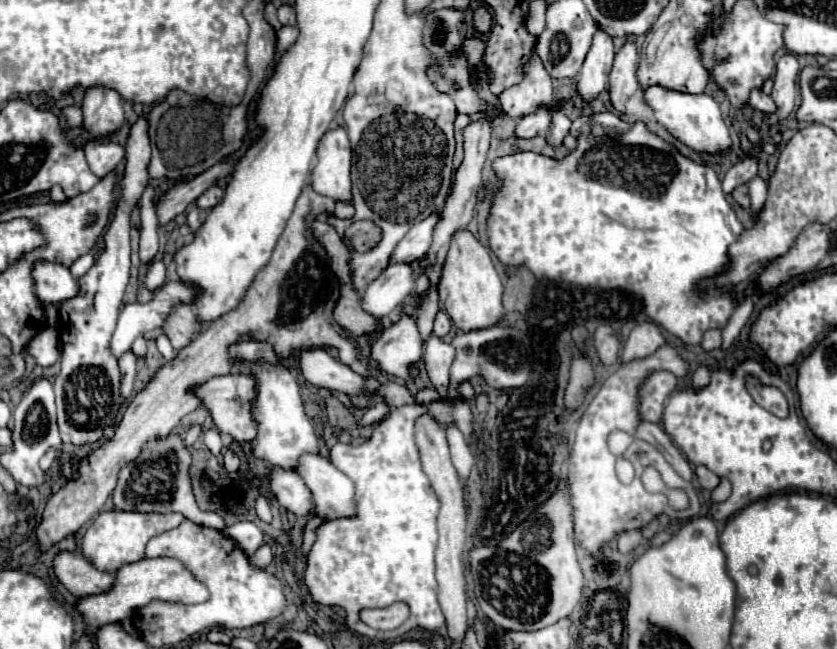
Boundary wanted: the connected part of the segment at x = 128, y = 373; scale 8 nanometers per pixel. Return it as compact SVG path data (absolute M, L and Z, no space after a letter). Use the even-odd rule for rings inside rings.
M126 352L120 360L120 396L126 400L132 394L132 384L136 378L136 356L132 352Z

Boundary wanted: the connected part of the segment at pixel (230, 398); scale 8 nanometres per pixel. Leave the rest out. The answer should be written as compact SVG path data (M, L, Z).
M228 374L216 376L198 388L198 396L202 396L202 406L210 412L216 428L238 442L250 442L256 436L256 426L250 416L250 404L256 396L254 392L254 378L248 374Z

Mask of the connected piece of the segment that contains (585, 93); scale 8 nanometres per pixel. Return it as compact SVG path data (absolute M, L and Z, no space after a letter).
M596 30L590 52L578 74L578 92L582 100L590 102L606 88L608 74L612 70L612 62L614 62L612 36L602 30Z

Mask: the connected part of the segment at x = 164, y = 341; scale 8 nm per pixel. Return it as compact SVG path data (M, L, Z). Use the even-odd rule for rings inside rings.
M164 334L156 336L156 346L158 346L160 354L166 356L166 360L172 360L172 358L174 358L174 348L170 346L170 340L168 340Z

